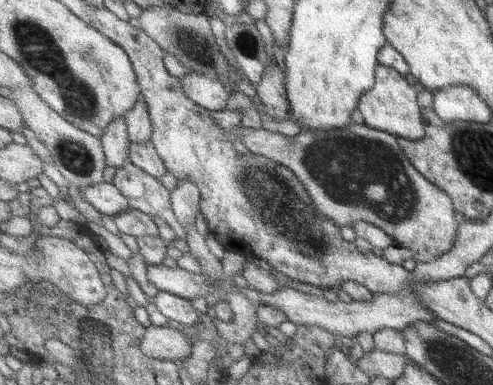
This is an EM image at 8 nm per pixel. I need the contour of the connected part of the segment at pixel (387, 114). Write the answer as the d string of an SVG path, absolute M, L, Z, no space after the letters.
M379 65L376 70L376 84L361 97L358 110L364 116L364 124L375 130L394 134L398 138L421 140L425 136L423 108L417 104L418 85L407 82L405 75L393 67Z

